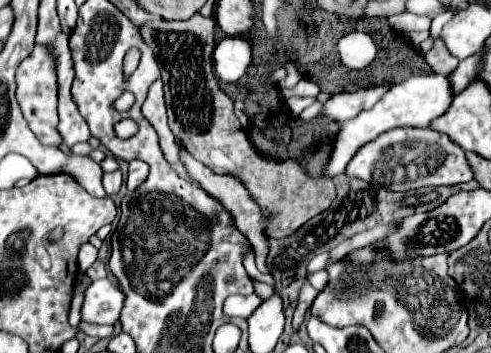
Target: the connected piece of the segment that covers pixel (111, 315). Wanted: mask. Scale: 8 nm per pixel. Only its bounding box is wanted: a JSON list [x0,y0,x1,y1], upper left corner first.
[81,278,123,324]

